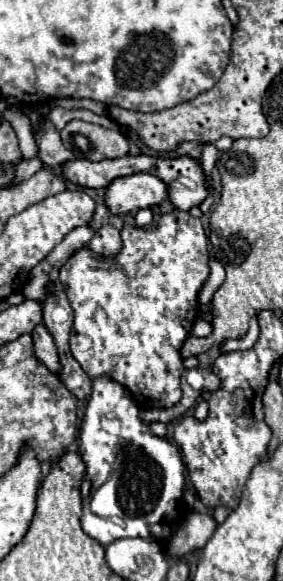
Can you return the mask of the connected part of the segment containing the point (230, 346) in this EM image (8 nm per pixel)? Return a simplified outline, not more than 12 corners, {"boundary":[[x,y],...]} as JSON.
{"boundary":[[252,316],[248,334],[238,340],[226,340],[222,352],[248,350],[260,334],[256,316]]}

